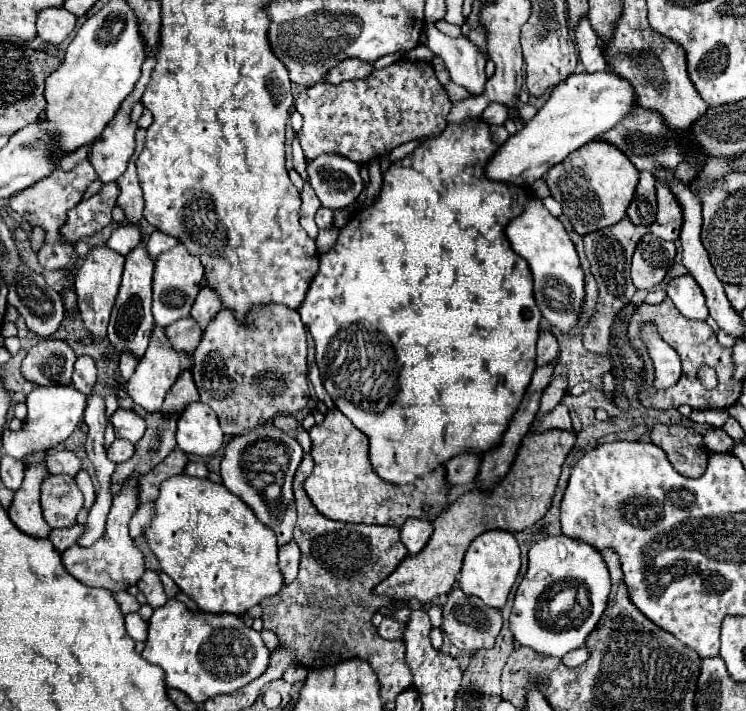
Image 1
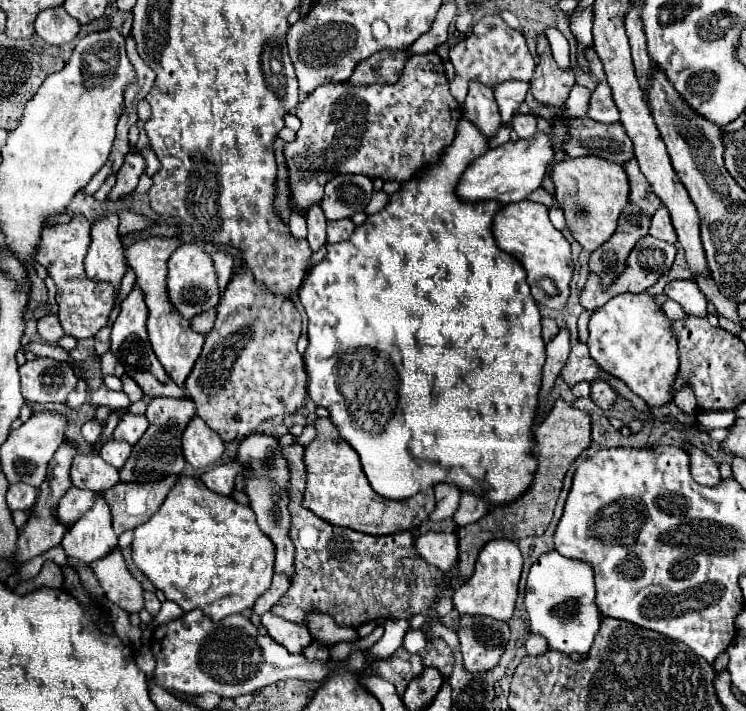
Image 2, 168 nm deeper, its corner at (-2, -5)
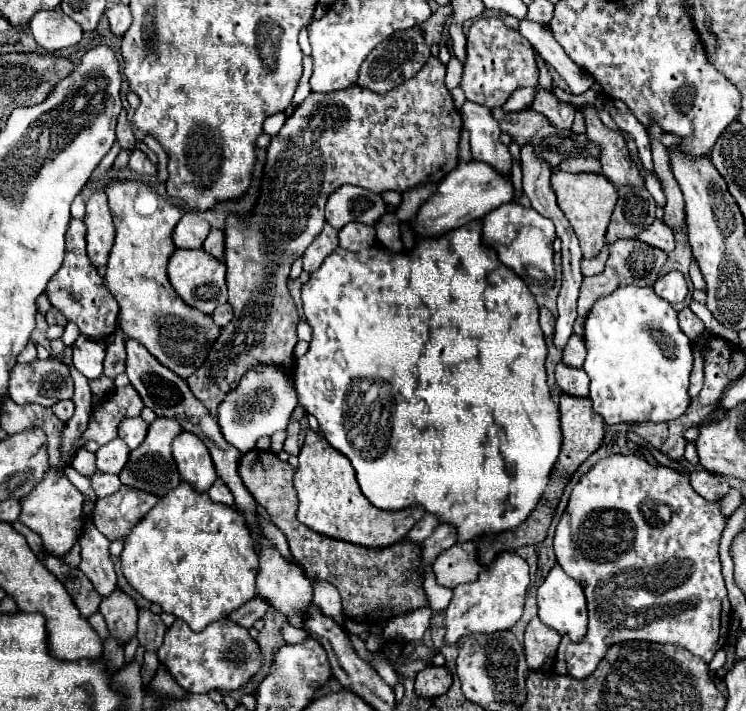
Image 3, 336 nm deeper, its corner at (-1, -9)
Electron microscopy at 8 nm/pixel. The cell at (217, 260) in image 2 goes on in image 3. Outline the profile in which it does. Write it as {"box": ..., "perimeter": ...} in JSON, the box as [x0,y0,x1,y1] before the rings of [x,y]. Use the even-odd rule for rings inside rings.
{"box":[202,231,224,257],"perimeter":[[[210,231],[202,249],[206,253],[210,253],[212,257],[224,257],[224,233],[222,231]]]}

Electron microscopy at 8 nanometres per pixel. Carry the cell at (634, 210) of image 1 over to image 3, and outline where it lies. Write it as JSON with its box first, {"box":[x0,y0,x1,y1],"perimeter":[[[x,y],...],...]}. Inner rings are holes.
{"box":[584,105,644,187],"perimeter":[[[584,105],[586,115],[586,135],[594,143],[600,143],[602,171],[616,187],[644,187],[644,177],[640,175],[636,163],[628,155],[626,141],[612,129],[608,129],[596,115],[592,105]]]}

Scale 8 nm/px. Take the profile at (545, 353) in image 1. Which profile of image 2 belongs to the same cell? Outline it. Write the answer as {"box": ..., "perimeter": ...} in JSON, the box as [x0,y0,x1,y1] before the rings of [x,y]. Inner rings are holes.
{"box":[543,317,559,343],"perimeter":[[[543,317],[543,341],[545,343],[549,343],[555,335],[557,335],[557,331],[559,331],[559,327],[557,327],[557,323],[551,319],[551,317]]]}

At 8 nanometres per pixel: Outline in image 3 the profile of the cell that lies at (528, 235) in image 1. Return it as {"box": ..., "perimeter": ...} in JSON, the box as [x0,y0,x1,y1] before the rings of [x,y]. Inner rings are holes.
{"box":[482,201,556,295],"perimeter":[[[512,201],[506,203],[494,211],[490,211],[484,219],[484,229],[482,229],[482,239],[486,245],[494,247],[500,261],[514,269],[516,275],[520,275],[528,289],[534,295],[544,295],[548,293],[554,283],[556,283],[556,271],[554,271],[554,223],[546,217],[542,217],[538,211],[532,207],[522,207],[520,203]]]}

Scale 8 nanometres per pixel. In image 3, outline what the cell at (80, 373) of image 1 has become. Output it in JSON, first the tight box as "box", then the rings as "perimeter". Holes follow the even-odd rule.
{"box":[52,401,74,421],"perimeter":[[[58,401],[58,405],[54,405],[52,411],[56,413],[58,419],[68,421],[74,415],[74,401]]]}

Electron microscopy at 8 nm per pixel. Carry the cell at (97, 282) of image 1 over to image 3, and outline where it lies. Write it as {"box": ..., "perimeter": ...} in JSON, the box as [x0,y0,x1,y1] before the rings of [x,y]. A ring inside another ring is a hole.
{"box":[86,191,116,269],"perimeter":[[[98,191],[90,197],[90,201],[86,203],[86,241],[88,241],[88,257],[90,263],[100,269],[106,267],[108,263],[108,255],[110,249],[114,245],[114,235],[116,235],[116,227],[112,221],[112,213],[108,207],[108,199],[106,193]]]}

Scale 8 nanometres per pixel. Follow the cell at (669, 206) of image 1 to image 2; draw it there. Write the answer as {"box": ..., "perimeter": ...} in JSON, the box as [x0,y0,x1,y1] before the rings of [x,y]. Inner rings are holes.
{"box":[649,205,677,243],"perimeter":[[[661,205],[653,219],[651,219],[651,227],[649,227],[649,235],[655,237],[655,239],[661,239],[661,241],[667,241],[667,243],[675,243],[677,241],[677,235],[675,235],[675,229],[671,225],[671,217],[669,217],[669,211]]]}

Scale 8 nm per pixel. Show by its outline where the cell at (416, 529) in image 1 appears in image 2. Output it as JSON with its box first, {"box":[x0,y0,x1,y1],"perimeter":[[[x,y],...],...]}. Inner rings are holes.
{"box":[417,531,457,573],"perimeter":[[[429,531],[427,535],[417,537],[417,549],[421,557],[439,567],[441,571],[449,573],[451,569],[457,567],[457,535],[455,533],[433,533]]]}

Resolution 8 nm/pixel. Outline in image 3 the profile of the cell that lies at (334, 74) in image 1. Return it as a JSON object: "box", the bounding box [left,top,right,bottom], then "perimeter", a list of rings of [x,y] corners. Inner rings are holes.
{"box":[358,3,452,93],"perimeter":[[[452,3],[442,5],[426,23],[422,23],[422,27],[412,27],[410,31],[398,31],[394,33],[390,39],[382,41],[374,51],[370,51],[370,55],[366,57],[366,61],[360,67],[360,75],[358,75],[358,85],[366,87],[370,91],[376,93],[386,93],[390,89],[394,89],[396,85],[400,85],[402,81],[414,77],[418,73],[418,69],[426,63],[426,59],[430,57],[430,47],[434,43],[440,41],[442,31],[444,31],[444,23],[452,17]]]}

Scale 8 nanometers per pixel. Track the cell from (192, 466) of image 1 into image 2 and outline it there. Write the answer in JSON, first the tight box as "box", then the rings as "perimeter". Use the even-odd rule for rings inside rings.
{"box":[201,457,241,495],"perimeter":[[[237,457],[231,459],[231,463],[225,463],[225,465],[219,465],[219,467],[213,467],[213,469],[207,469],[203,475],[201,475],[201,481],[215,493],[219,495],[231,495],[233,489],[235,489],[235,479],[241,471],[241,463]]]}

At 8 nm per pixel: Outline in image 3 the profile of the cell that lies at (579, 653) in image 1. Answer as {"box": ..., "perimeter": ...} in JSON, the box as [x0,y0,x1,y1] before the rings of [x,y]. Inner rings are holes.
{"box":[554,453,730,679],"perimeter":[[[636,453],[604,457],[580,477],[556,527],[554,553],[560,567],[584,585],[590,621],[582,643],[560,641],[554,671],[582,679],[598,667],[610,643],[630,639],[672,643],[688,649],[704,663],[712,661],[730,631],[730,601],[718,555],[720,537],[728,519],[720,503],[722,499],[702,499],[692,489],[686,473],[660,463],[650,465]]]}

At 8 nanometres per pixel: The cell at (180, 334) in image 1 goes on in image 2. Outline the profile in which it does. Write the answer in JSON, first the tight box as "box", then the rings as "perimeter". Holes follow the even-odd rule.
{"box":[191,309,217,335],"perimeter":[[[209,309],[209,311],[199,313],[197,317],[193,317],[193,319],[191,319],[193,329],[195,329],[197,333],[201,333],[201,335],[207,335],[207,333],[211,331],[213,323],[215,323],[215,317],[217,317],[217,311],[215,311],[215,309]]]}

